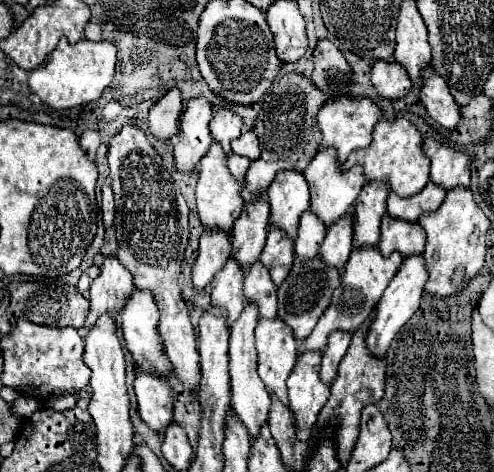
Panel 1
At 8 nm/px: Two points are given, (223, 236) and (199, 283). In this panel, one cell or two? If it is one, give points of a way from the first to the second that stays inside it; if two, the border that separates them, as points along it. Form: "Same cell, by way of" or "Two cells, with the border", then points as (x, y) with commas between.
Same cell, by way of (209, 267)

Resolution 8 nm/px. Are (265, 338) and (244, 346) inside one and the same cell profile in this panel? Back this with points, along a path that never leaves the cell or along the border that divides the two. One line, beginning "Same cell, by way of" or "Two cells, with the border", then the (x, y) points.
Two cells, with the border (259, 319), (255, 330), (255, 346), (258, 356), (257, 372), (271, 394)

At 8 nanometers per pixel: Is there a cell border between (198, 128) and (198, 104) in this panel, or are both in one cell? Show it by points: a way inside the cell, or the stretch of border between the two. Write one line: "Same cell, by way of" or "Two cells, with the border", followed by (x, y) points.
Same cell, by way of (194, 123)

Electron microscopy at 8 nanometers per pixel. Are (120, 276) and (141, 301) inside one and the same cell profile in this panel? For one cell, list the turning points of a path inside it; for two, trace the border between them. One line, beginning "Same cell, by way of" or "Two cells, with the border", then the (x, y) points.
Two cells, with the border (116, 317), (124, 308), (124, 305), (126, 304), (126, 299), (130, 296), (130, 293), (132, 293), (135, 286)

